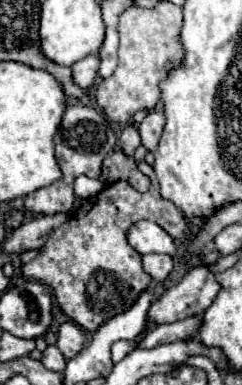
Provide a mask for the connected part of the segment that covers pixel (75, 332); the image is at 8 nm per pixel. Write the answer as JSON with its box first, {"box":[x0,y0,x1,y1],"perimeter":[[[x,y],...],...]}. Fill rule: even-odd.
{"box":[56,323,84,359],"perimeter":[[[62,323],[58,329],[58,345],[56,345],[66,359],[74,357],[84,347],[84,333],[76,323]]]}

